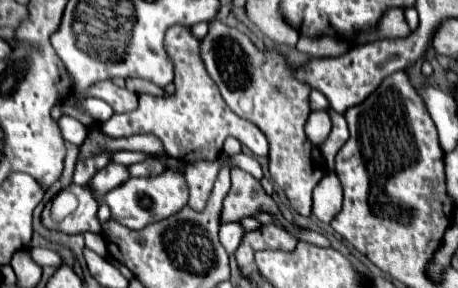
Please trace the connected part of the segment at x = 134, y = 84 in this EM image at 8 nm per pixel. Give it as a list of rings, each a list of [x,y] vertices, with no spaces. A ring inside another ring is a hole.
[[[129,77],[129,79],[125,79],[125,83],[127,83],[127,89],[129,89],[131,93],[165,95],[165,91],[163,91],[161,87],[157,87],[157,85],[153,85],[153,83],[149,83],[149,81],[143,81],[143,79],[133,79],[133,77]]]

